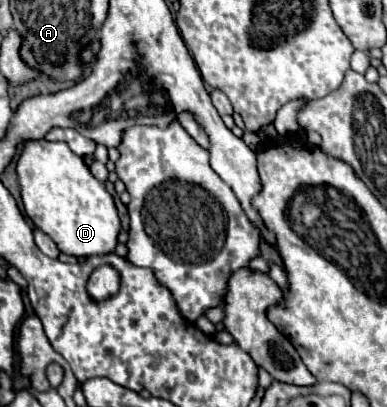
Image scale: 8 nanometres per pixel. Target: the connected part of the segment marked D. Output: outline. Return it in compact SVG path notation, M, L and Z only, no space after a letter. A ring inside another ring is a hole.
M25 140L17 160L17 174L27 216L53 238L61 252L77 258L113 252L121 230L113 198L91 174L83 158L71 152L65 142Z

